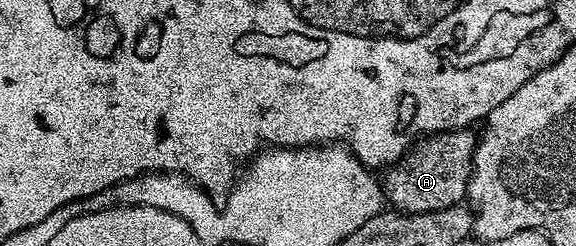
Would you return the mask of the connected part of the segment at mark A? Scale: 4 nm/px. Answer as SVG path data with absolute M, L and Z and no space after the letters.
M461 128L430 134L414 152L405 154L382 178L387 205L402 214L438 212L442 208L461 205L466 198L468 177L472 175L472 157L476 151L477 135L468 133L472 132Z

